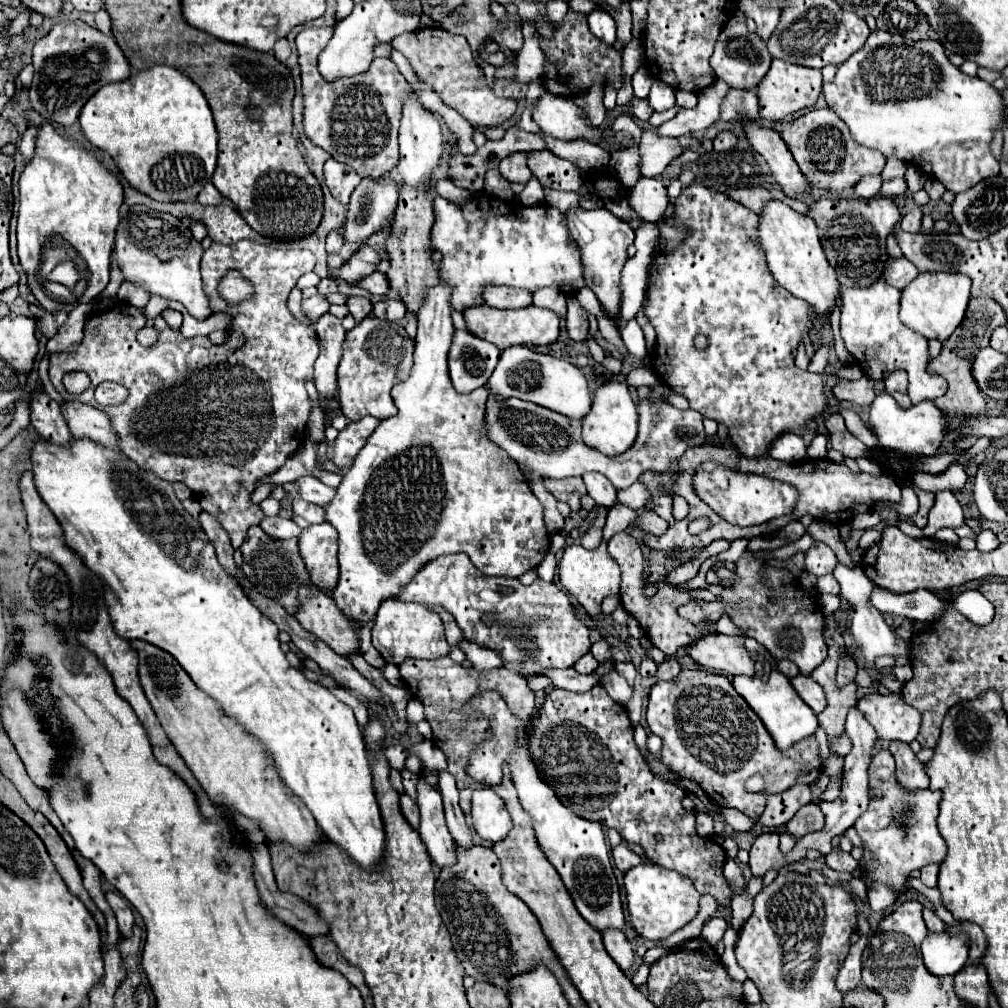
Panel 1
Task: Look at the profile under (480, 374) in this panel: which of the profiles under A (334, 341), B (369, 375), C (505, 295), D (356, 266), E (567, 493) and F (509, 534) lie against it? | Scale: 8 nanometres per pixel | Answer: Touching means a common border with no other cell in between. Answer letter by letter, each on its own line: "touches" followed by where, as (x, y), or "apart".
A: apart
B: apart
C: apart
D: apart
E: apart
F: touches (449, 372)

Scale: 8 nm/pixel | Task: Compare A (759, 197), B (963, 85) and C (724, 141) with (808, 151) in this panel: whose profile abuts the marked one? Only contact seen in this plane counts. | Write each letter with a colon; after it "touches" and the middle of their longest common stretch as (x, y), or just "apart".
A: apart
B: touches (851, 134)
C: apart

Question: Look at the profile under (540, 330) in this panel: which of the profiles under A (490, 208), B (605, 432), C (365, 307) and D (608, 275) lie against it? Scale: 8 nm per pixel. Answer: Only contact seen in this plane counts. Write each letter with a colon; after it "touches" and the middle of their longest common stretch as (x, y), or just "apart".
A: touches (473, 305)
B: apart
C: apart
D: apart

